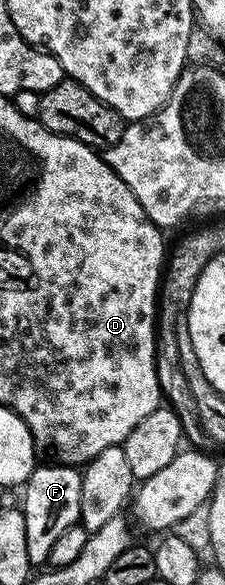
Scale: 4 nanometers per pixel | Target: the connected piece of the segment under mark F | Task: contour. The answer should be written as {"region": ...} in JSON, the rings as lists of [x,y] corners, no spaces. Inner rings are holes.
{"region":[[[38,465],[23,487],[23,493],[25,493],[23,509],[27,524],[27,556],[34,568],[44,567],[48,563],[55,540],[59,540],[61,533],[67,532],[67,528],[78,525],[81,520],[79,512],[81,470],[76,466],[52,465]]]}

